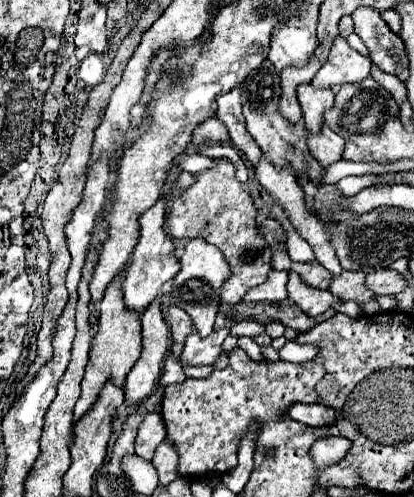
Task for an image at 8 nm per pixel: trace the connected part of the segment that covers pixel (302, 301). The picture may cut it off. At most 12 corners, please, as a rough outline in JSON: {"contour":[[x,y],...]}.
{"contour":[[295,272],[289,274],[289,298],[317,318],[335,302],[329,290],[307,288]]}

